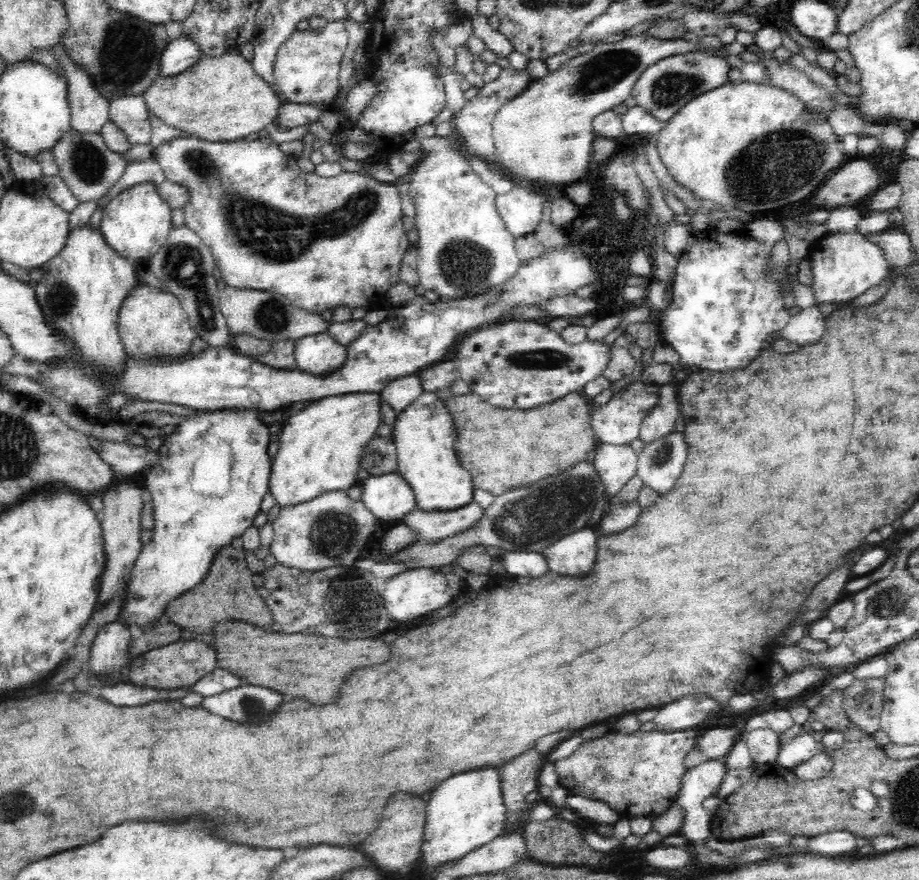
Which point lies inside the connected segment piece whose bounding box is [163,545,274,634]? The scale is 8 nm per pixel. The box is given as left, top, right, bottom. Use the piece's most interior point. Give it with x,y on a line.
226,592

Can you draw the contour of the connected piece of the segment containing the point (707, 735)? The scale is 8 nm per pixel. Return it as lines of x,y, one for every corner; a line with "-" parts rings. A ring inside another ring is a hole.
706,728
697,739
696,749
702,751
708,761
724,759
739,738
736,728

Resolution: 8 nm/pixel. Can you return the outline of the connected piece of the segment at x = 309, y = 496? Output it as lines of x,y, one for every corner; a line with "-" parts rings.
349,393
337,396
330,396
326,398
314,401
312,404
308,404
300,412
293,414
288,420
287,424
283,426
279,435
279,449
274,456
274,464
271,466
271,474
269,478
269,491
274,495
275,503
278,506
296,506
296,504
302,504
302,502
308,502
308,500
314,500
317,496
320,496
324,492
332,492
334,490
348,490
351,486
360,483
358,478
358,470
361,468
361,454
364,444
368,440
372,440
376,436
376,428
380,426
380,394
362,394
362,393

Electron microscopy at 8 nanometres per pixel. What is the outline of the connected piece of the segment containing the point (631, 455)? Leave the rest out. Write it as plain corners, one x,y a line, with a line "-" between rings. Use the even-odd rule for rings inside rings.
600,441
595,445
593,465
605,484
605,495
615,496
620,489
637,474
638,454
630,444
606,444

